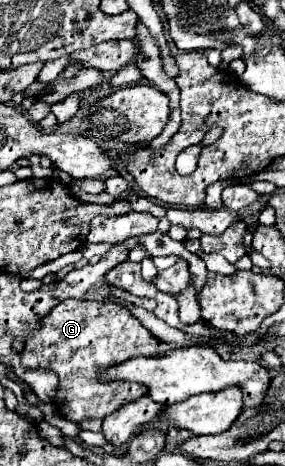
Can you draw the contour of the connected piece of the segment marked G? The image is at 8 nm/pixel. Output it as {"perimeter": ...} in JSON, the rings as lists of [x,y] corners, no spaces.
{"perimeter":[[[65,299],[29,333],[21,353],[21,365],[25,369],[45,369],[55,373],[59,377],[59,387],[53,399],[55,411],[63,419],[81,423],[95,417],[103,419],[125,401],[145,395],[145,385],[131,381],[103,381],[101,373],[131,357],[155,357],[159,355],[159,347],[161,341],[123,305]]]}

